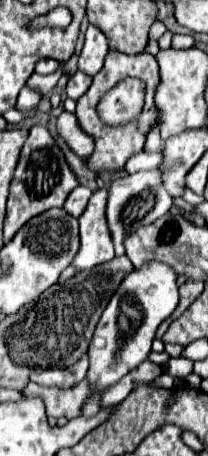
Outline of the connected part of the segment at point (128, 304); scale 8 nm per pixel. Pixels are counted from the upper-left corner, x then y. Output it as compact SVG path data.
M149 263L147 267L135 269L133 273L129 273L127 279L123 279L121 287L115 291L107 309L103 311L95 335L89 343L87 381L91 387L91 395L83 401L81 417L97 415L103 409L101 393L149 357L151 341L155 339L157 327L173 313L177 303L177 275L169 265Z

